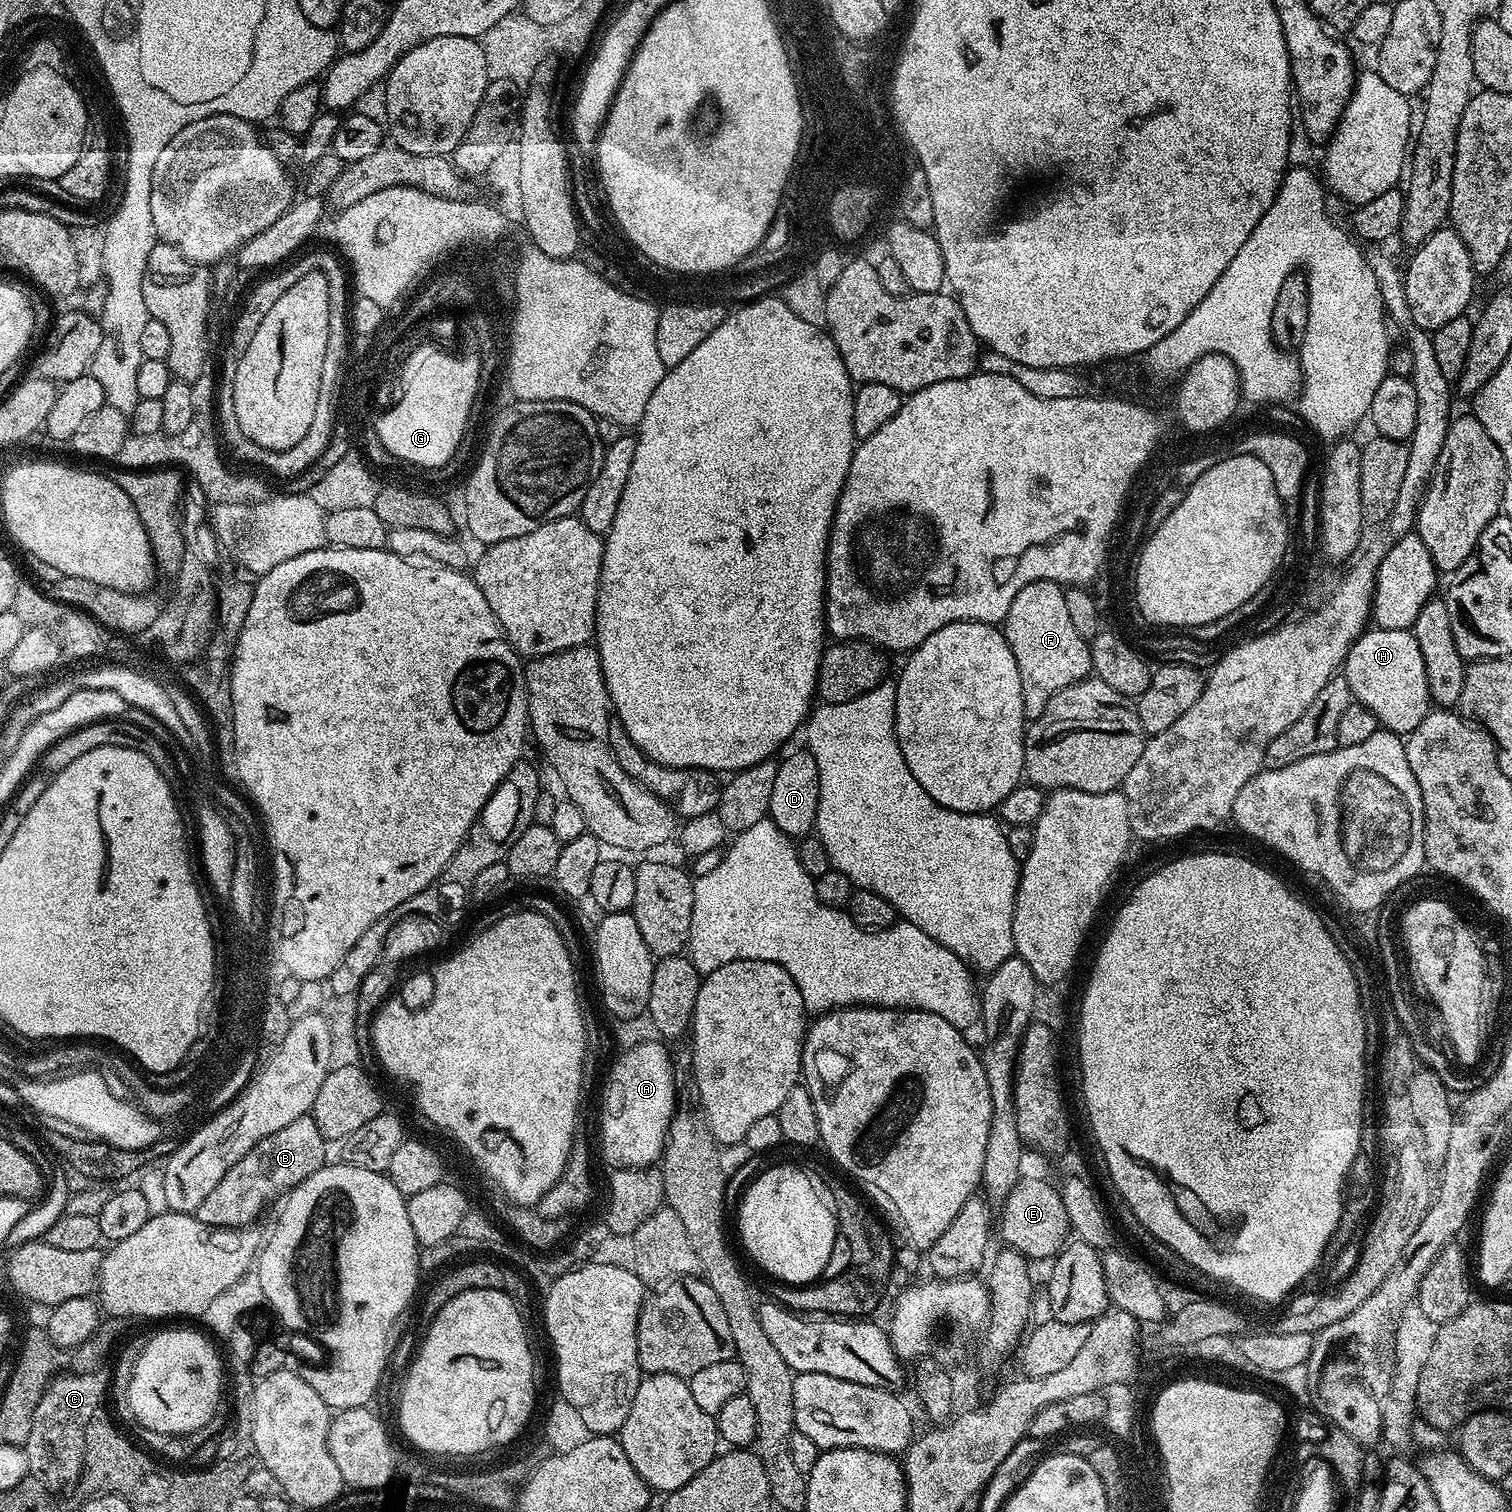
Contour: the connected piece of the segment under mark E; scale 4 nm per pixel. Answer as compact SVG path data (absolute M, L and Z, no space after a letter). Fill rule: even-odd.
M1021 1179L1010 1190L999 1212L1000 1236L1008 1243L1005 1245L1013 1252L1021 1252L1029 1261L1052 1260L1069 1239L1066 1207L1055 1183L1052 1185L1044 1180Z

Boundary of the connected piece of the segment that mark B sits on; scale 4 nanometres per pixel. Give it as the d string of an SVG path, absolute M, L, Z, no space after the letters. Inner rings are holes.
M311 1115L290 1122L290 1126L282 1126L282 1130L262 1138L262 1142L258 1142L250 1154L226 1170L226 1178L222 1178L222 1182L210 1190L206 1202L196 1208L194 1215L213 1228L243 1228L251 1225L275 1196L283 1197L310 1178L310 1174L324 1167L324 1147L325 1138L319 1133Z

